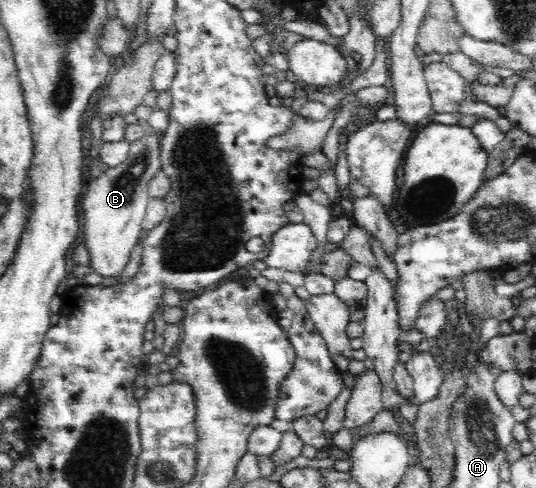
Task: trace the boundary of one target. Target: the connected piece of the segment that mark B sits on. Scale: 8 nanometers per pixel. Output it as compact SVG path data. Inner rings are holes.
M154 130L133 141L126 161L108 168L90 181L86 194L81 198L80 210L84 213L82 237L90 254L89 267L102 277L120 276L128 263L132 247L139 243L145 209L151 200L148 193L150 179L161 170L160 137L162 132Z

